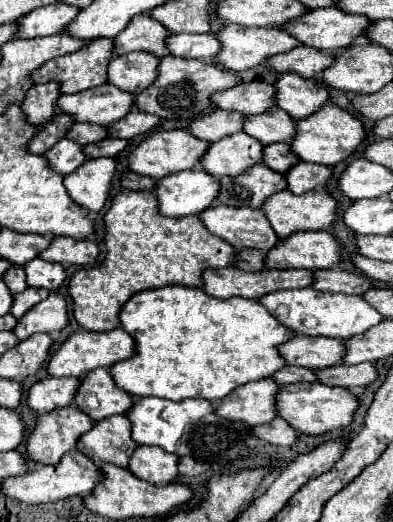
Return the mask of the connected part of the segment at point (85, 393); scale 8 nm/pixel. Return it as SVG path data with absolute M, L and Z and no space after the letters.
M96 369L82 379L76 405L91 419L100 421L110 415L130 411L134 399L114 383L108 369Z

